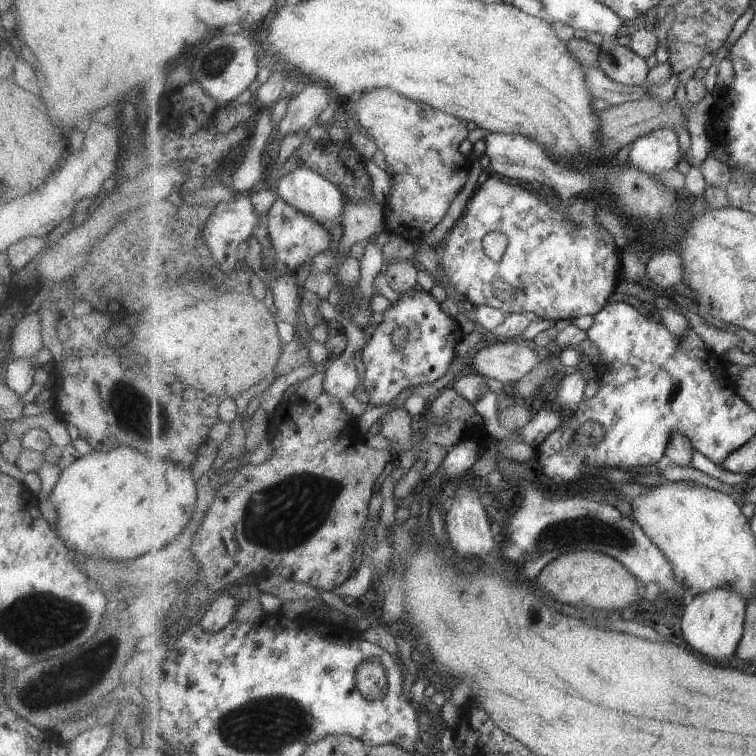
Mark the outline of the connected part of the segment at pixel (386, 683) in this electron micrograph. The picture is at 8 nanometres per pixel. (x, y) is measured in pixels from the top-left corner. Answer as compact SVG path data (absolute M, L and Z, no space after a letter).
M380 658L374 660L366 660L366 662L358 668L358 688L364 692L366 698L376 700L376 698L386 698L388 688L390 688L390 680L386 674L386 668L382 664Z

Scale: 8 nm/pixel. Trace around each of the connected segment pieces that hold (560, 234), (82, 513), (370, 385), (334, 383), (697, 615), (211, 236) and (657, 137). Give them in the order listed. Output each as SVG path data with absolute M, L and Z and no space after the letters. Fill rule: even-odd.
M491 173L489 175L489 179L480 188L476 189L476 192L465 206L463 215L451 228L450 235L446 238L447 253L444 254L445 259L441 259L441 263L444 263L444 267L446 267L448 280L461 295L464 295L468 301L471 301L477 307L495 307L496 309L504 310L504 313L507 315L512 315L519 312L534 312L536 315L551 321L574 319L588 315L591 315L595 318L599 313L602 313L602 310L605 310L605 307L609 304L608 300L613 298L612 294L616 293L616 288L622 280L622 276L624 274L624 252L623 249L617 246L616 238L614 238L615 236L612 235L609 230L607 230L601 224L598 217L598 207L595 205L595 203L590 206L588 202L583 201L584 200L578 201L574 206L567 206L564 204L563 209L556 210L556 208L554 208L554 206L550 206L546 200L538 198L534 192L528 192L526 188L522 188L522 186L516 186L516 184L502 182L500 176ZM496 230L504 232L511 240L508 252L506 252L506 255L499 260L495 260L494 258L490 257L490 254L488 254L486 251L484 242L486 236L488 236L490 232L495 232ZM498 278L504 278L504 280L508 280L510 284L514 284L514 286L518 288L519 294L516 296L516 302L505 302L502 300L502 298L500 298L500 296L498 296L498 288L496 288L496 284L494 284Z
M118 446L109 452L94 451L91 454L86 454L82 458L78 458L68 466L61 470L60 478L56 482L56 486L52 488L50 492L50 498L48 501L52 502L52 506L56 508L56 522L54 522L54 528L57 537L59 537L64 545L74 552L82 552L86 556L92 556L92 558L108 558L108 560L126 560L129 561L143 559L146 553L150 553L152 550L158 550L161 553L163 549L167 549L170 545L173 545L177 539L183 535L188 534L188 524L194 516L194 510L198 504L198 484L192 476L191 468L183 466L178 462L173 462L171 459L148 458L148 456L138 452L130 446Z
M421 289L402 295L400 302L384 314L381 325L375 330L363 350L366 366L365 390L370 397L370 407L394 402L406 388L424 384L434 384L446 376L450 370L458 344L464 340L465 331L457 318L446 314L431 292ZM396 328L410 328L408 342L398 348L393 342Z
M350 350L341 356L326 372L324 391L337 398L350 398L360 386L362 376L358 372L356 354Z
M736 585L724 586L710 590L706 594L700 594L694 602L684 607L682 618L684 638L696 651L714 658L714 660L730 660L737 656L738 648L745 634L745 624L748 617L748 601Z
M242 196L234 202L221 202L206 228L208 246L214 252L214 262L226 270L238 268L240 255L238 246L254 232L260 222L260 214L254 210L250 196Z
M662 128L636 140L631 146L625 165L644 170L648 174L660 174L665 170L684 171L686 162L678 132Z

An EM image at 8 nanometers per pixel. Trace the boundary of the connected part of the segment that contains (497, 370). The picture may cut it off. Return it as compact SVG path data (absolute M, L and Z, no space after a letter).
M499 341L490 348L482 349L472 362L471 369L502 383L518 383L540 366L542 360L534 348L515 341Z

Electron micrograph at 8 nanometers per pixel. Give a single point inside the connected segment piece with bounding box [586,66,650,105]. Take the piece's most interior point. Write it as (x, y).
(603, 87)

